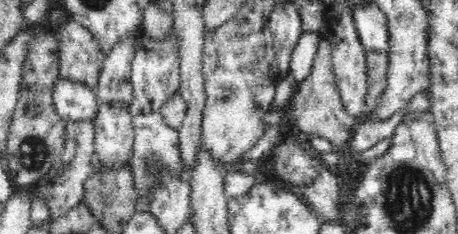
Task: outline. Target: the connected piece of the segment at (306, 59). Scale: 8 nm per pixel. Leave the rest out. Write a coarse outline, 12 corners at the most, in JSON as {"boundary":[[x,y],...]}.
{"boundary":[[319,32],[299,38],[289,63],[294,85],[310,75]]}

